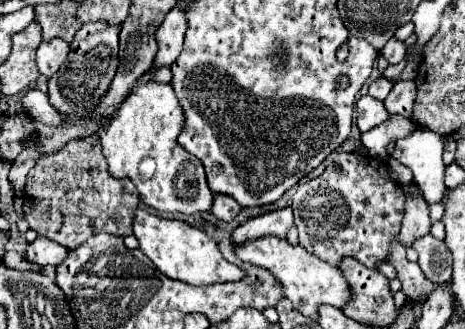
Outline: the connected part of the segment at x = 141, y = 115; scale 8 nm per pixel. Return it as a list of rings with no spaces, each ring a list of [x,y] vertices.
[[[148,82],[128,94],[110,124],[100,132],[102,152],[108,160],[110,174],[116,178],[130,178],[146,206],[160,212],[206,212],[212,206],[212,190],[208,190],[204,164],[176,144],[182,128],[184,110],[172,84]]]

